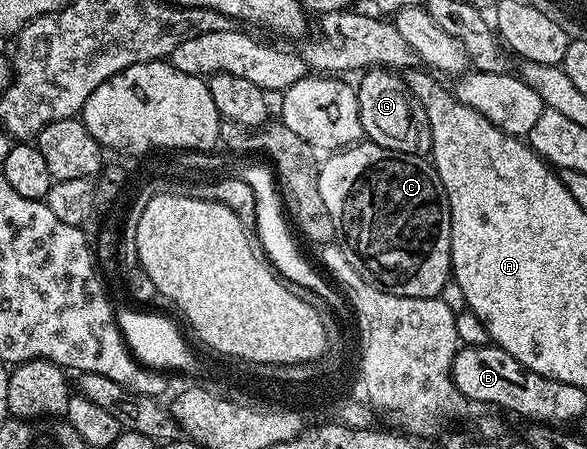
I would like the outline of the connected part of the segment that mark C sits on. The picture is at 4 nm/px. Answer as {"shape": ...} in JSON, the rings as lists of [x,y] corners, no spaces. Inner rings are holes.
{"shape":[[[360,141],[352,143],[349,147],[344,147],[334,153],[328,154],[327,159],[318,164],[319,189],[321,198],[329,209],[329,216],[333,219],[333,229],[335,230],[335,239],[345,253],[349,265],[357,269],[357,273],[366,283],[373,283],[377,287],[383,288],[391,295],[400,295],[401,297],[417,297],[418,299],[433,299],[444,294],[443,286],[449,283],[452,278],[451,273],[451,210],[445,189],[441,185],[439,175],[434,166],[424,156],[406,155],[400,151],[390,151],[381,145],[370,141]]]}

